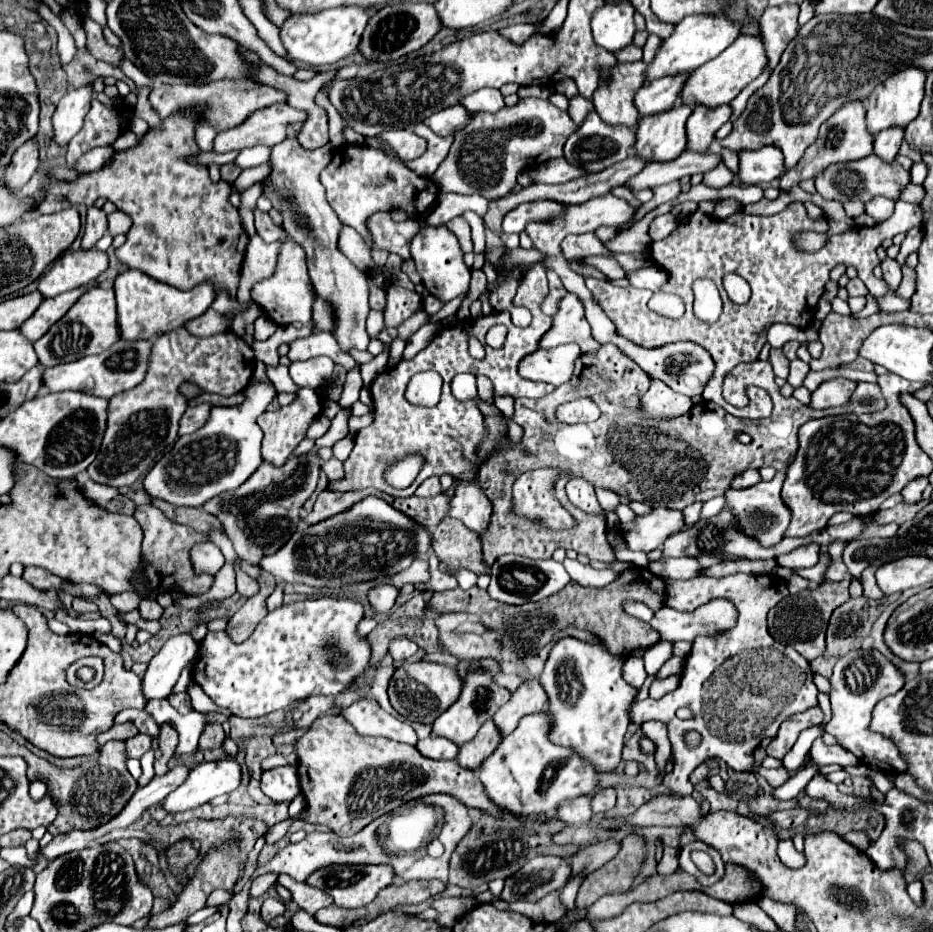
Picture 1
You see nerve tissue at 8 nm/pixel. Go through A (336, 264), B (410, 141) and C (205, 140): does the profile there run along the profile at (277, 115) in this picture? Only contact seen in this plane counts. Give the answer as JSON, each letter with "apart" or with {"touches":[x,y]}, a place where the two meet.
{"A":{"touches":[281,141]},"B":"apart","C":{"touches":[214,140]}}

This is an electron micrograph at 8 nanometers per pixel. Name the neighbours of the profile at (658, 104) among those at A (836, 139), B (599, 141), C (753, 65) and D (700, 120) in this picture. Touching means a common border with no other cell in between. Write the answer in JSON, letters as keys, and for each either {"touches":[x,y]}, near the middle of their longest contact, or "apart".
{"A":"apart","B":"apart","C":{"touches":[683,87]},"D":"apart"}

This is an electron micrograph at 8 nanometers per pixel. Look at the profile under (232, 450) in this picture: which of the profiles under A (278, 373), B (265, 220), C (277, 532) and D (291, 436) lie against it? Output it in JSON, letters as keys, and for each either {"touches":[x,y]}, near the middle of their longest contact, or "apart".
{"A":{"touches":[270,380]},"B":"apart","C":{"touches":[234,489]},"D":{"touches":[262,433]}}

